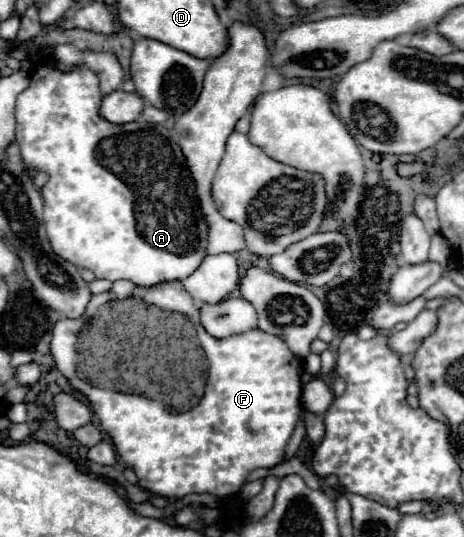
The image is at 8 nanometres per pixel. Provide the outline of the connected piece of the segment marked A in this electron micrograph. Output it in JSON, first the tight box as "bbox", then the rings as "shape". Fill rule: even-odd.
{"bbox":[17,61,207,287],"shape":[[[49,61],[33,71],[31,85],[17,97],[17,143],[25,167],[49,173],[49,181],[41,193],[51,249],[65,261],[93,271],[97,279],[129,279],[143,287],[173,279],[181,281],[189,277],[207,255],[207,225],[199,211],[195,183],[183,153],[163,125],[141,121],[115,125],[105,121],[99,115],[101,99],[103,93],[99,91],[99,79],[93,71],[77,67],[69,73],[61,73]]]}

